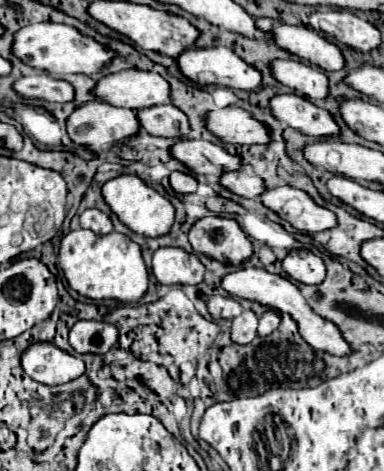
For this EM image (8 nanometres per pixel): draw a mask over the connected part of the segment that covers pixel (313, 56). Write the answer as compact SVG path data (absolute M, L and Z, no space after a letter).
M257 17L255 27L259 31L271 33L273 45L277 45L279 49L297 55L323 71L337 71L345 65L341 51L313 29L287 25L279 19L269 17Z

